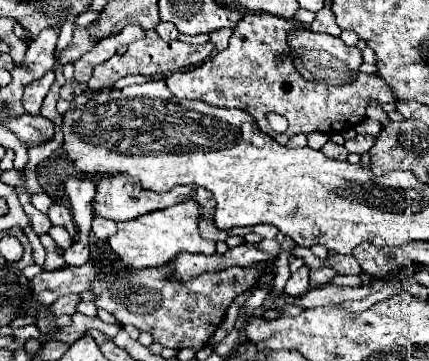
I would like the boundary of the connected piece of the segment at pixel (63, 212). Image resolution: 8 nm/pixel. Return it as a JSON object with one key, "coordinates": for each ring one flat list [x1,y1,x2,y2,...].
{"coordinates":[[53,202,53,204,49,206,47,216,51,218,51,222,53,222,55,226,65,226,71,238,77,238,77,234,79,234,79,232,77,232,77,224,73,222,71,210,69,210,67,206,63,206,63,204,59,204,59,202]]}

